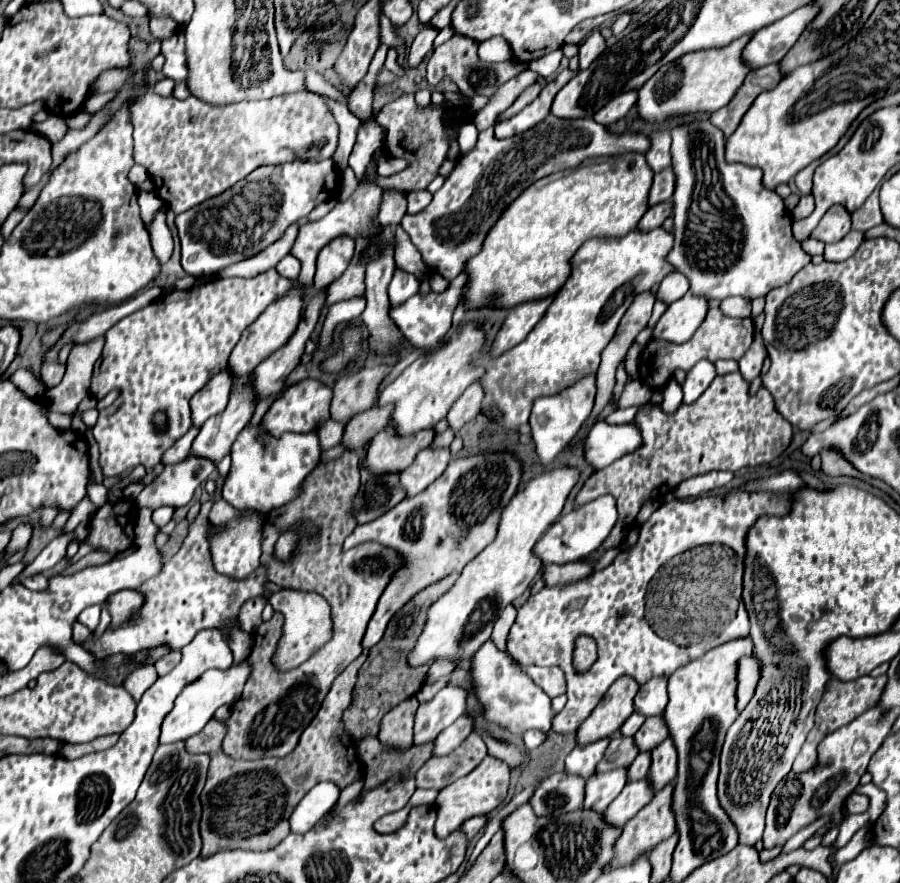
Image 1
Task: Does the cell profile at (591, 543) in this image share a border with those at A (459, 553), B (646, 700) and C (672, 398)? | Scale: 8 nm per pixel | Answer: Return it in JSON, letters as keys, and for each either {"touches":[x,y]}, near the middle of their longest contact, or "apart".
{"A":"apart","B":"apart","C":"apart"}

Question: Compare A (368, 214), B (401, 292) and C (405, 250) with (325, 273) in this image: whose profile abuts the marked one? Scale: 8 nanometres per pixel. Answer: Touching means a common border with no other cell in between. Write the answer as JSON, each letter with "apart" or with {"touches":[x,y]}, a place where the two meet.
{"A":{"touches":[321,249]},"B":"apart","C":"apart"}

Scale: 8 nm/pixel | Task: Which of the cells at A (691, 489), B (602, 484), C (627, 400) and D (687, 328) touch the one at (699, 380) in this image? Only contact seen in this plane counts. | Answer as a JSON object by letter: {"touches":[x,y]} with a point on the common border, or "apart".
{"A":"apart","B":{"touches":[698,399]},"C":"apart","D":"apart"}

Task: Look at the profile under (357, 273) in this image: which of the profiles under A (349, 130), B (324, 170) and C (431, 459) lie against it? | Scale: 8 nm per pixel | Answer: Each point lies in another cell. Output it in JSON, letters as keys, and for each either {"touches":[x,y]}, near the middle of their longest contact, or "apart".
{"A":"apart","B":"apart","C":"apart"}

